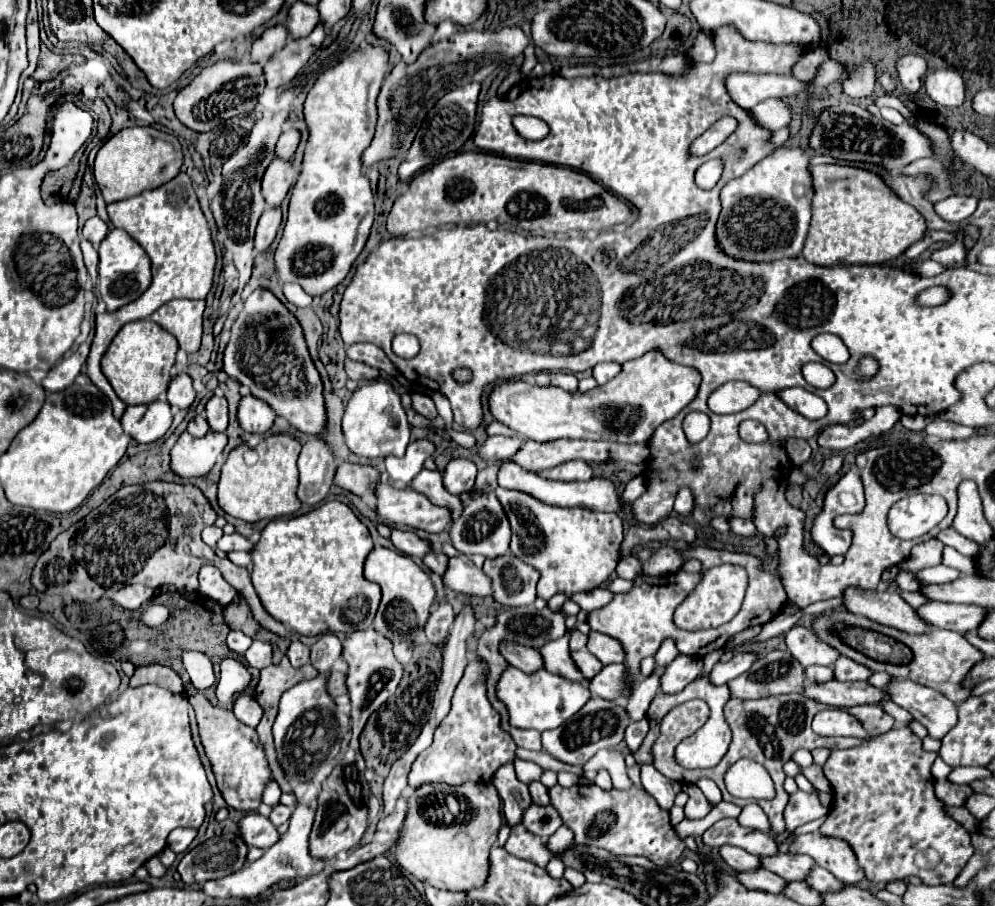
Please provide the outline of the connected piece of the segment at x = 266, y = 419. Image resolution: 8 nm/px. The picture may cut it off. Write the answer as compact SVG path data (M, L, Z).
M243 396L239 404L239 424L247 434L267 434L275 422L275 412L255 396Z

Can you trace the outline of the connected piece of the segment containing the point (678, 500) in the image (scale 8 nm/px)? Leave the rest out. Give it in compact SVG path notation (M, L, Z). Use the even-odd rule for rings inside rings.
M679 492L675 496L675 512L681 516L687 516L693 510L693 502L695 502L695 498L691 492L683 492L683 494Z

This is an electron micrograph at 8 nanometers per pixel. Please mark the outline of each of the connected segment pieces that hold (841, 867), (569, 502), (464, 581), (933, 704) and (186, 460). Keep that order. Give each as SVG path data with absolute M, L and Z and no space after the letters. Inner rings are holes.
M819 832L797 836L789 848L793 854L811 856L821 868L829 870L843 884L857 884L865 878L849 844L837 838L825 838Z
M501 460L499 462L499 484L503 488L517 488L523 490L547 504L557 504L557 506L579 506L579 508L589 508L589 510L597 510L597 512L621 512L621 500L619 500L619 492L613 480L607 478L591 478L587 482L555 482L555 480L545 480L539 478L533 472L525 472L525 468L521 468L519 464L513 464L511 460Z
M467 556L449 558L449 568L443 576L443 584L469 596L493 596L489 576L485 576L485 572L477 568Z
M891 678L885 692L889 692L889 700L905 708L929 730L929 736L937 740L941 740L957 724L955 704L931 688L913 684L911 680Z
M183 432L171 450L171 468L183 478L205 476L223 454L227 446L227 434L207 432L203 438L193 438Z

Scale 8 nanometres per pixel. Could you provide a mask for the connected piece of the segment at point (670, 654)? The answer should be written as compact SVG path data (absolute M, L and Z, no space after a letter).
M665 640L665 642L661 644L661 650L655 654L655 660L657 660L657 664L661 664L663 668L667 668L677 656L679 656L679 652L675 650L673 640Z

